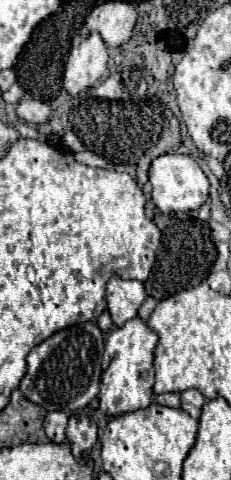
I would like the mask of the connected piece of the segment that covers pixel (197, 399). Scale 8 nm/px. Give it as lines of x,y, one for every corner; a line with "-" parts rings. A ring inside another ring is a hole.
187,389
187,391
181,393
181,409
187,411
197,421
199,421
203,403
205,403
205,397
197,389

